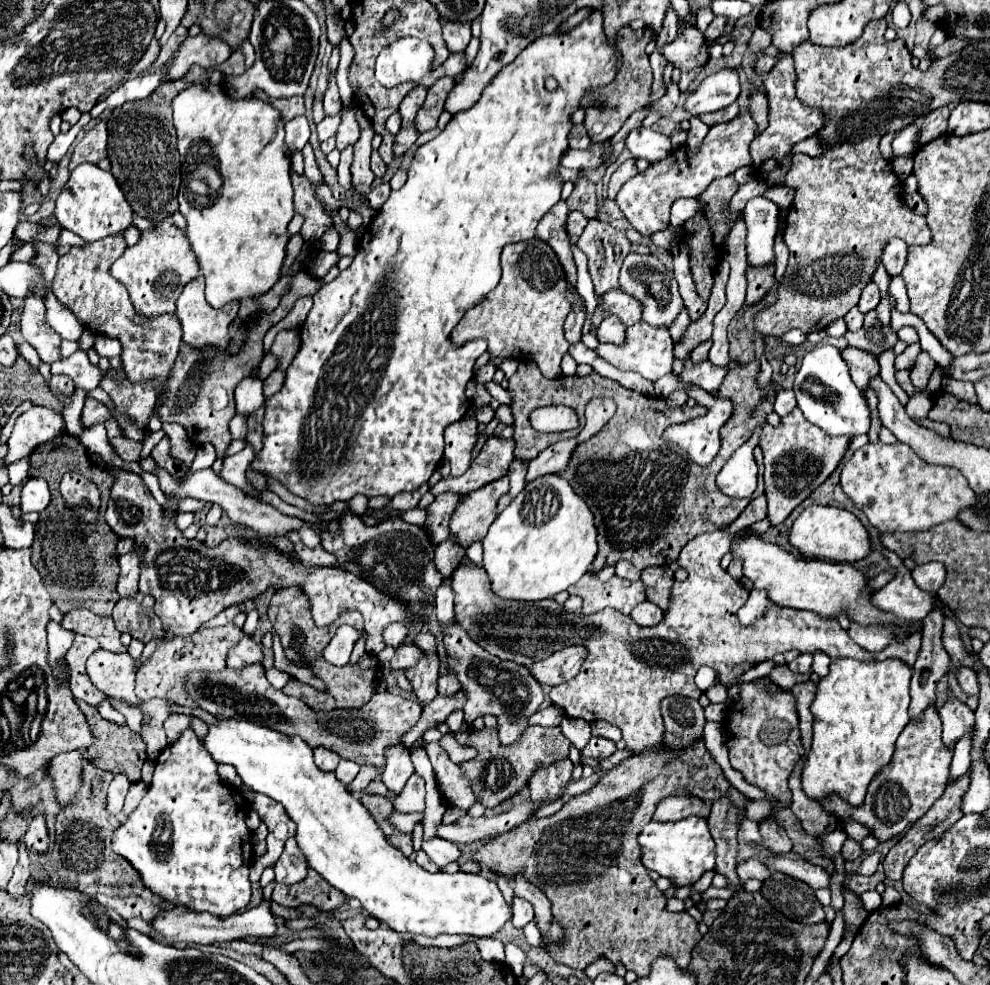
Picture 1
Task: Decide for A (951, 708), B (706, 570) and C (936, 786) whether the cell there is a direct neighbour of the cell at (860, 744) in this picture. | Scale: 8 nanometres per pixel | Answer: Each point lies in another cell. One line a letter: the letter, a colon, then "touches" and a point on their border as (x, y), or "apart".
A: apart
B: touches (874, 660)
C: touches (870, 780)

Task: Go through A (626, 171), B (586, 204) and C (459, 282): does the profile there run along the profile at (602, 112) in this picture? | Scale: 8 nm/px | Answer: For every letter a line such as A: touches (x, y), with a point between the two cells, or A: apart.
A: apart
B: apart
C: touches (597, 86)

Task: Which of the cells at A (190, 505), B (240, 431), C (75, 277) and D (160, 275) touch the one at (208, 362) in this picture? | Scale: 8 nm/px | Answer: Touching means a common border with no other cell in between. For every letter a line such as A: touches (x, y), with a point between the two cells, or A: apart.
A: apart
B: touches (229, 428)
C: touches (172, 368)
D: apart

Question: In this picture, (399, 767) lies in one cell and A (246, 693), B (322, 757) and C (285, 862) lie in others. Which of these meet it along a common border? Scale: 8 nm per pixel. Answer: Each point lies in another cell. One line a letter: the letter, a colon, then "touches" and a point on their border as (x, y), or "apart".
A: touches (385, 755)
B: apart
C: apart

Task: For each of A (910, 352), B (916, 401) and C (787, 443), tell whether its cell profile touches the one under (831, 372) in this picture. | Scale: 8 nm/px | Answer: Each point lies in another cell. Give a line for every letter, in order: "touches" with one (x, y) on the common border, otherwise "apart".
A: apart
B: apart
C: touches (820, 427)

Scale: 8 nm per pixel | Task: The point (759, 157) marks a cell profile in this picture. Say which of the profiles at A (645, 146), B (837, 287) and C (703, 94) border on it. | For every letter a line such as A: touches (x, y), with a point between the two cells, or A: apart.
A: apart
B: touches (788, 170)
C: apart

